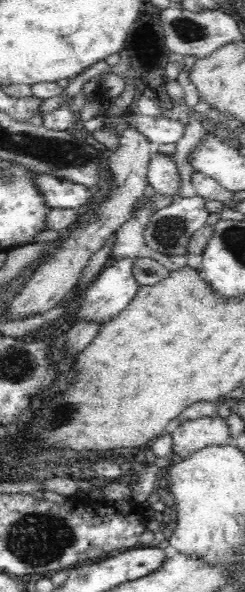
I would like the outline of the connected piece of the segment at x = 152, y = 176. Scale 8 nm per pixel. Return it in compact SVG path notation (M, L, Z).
M154 151L149 159L147 183L150 190L158 190L163 195L174 195L181 185L174 154Z

